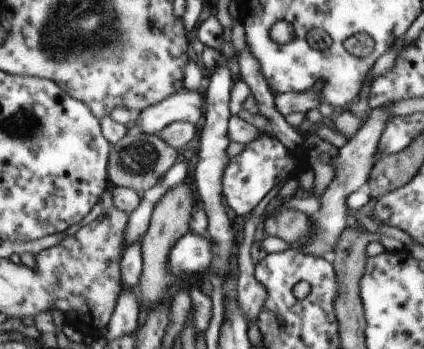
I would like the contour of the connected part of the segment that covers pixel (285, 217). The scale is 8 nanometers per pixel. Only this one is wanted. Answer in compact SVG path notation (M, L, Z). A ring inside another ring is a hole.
M286 209L277 215L266 216L265 234L277 236L288 242L295 243L309 231L310 217L302 211Z

